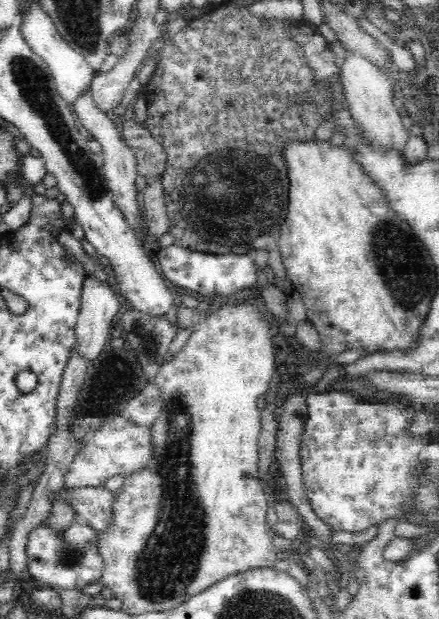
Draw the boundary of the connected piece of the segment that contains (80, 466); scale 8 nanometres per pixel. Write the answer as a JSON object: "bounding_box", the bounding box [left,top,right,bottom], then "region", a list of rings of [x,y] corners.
{"bounding_box":[65,415,155,489],"region":[[[123,415],[105,421],[82,449],[73,457],[65,481],[67,489],[104,486],[111,478],[138,474],[154,460],[155,430],[151,426],[131,423]]]}

